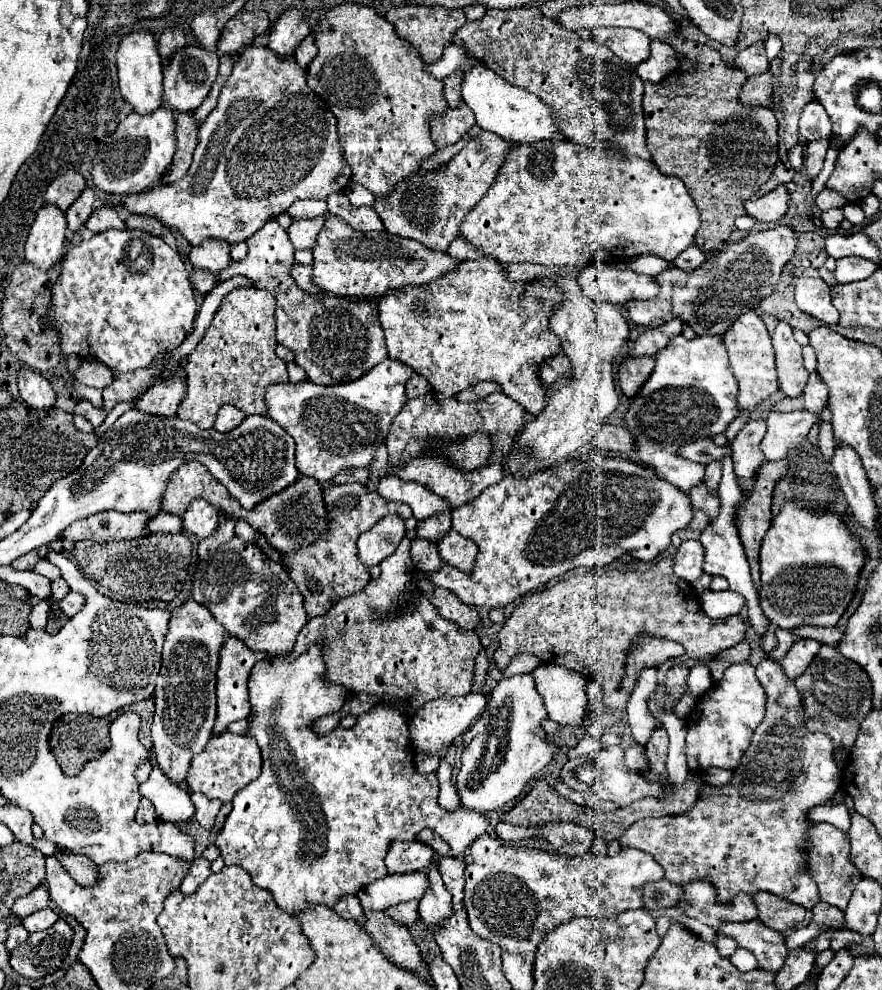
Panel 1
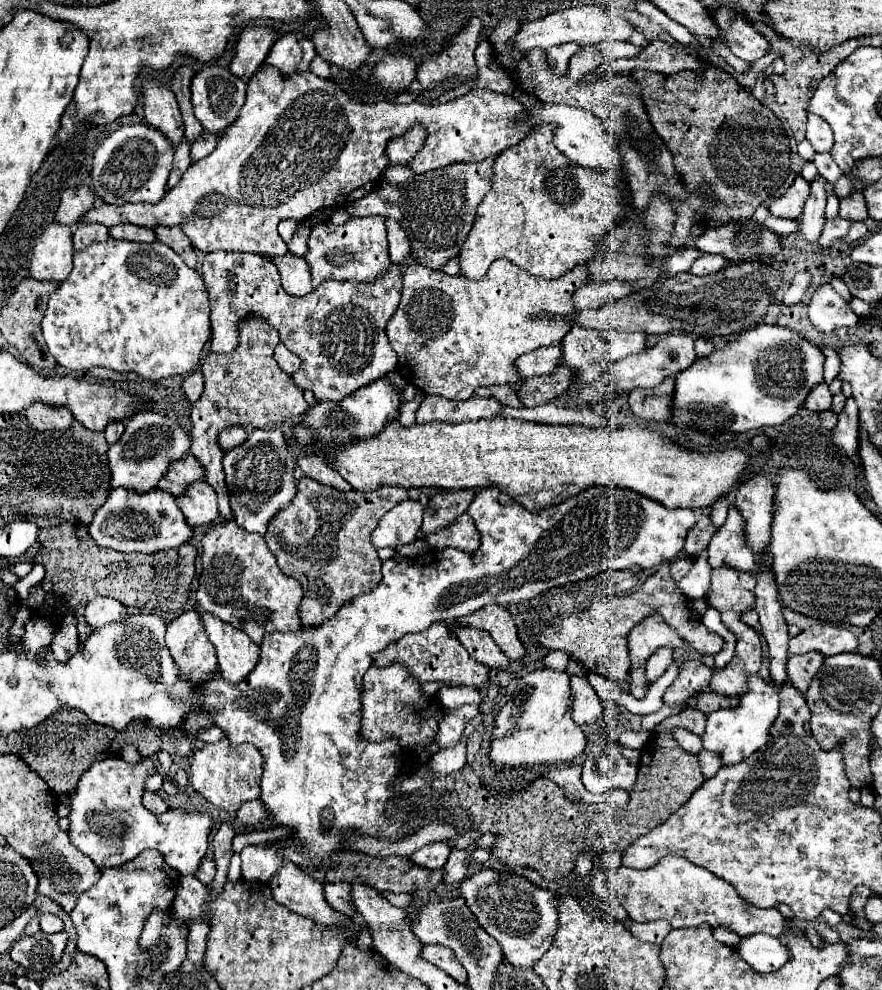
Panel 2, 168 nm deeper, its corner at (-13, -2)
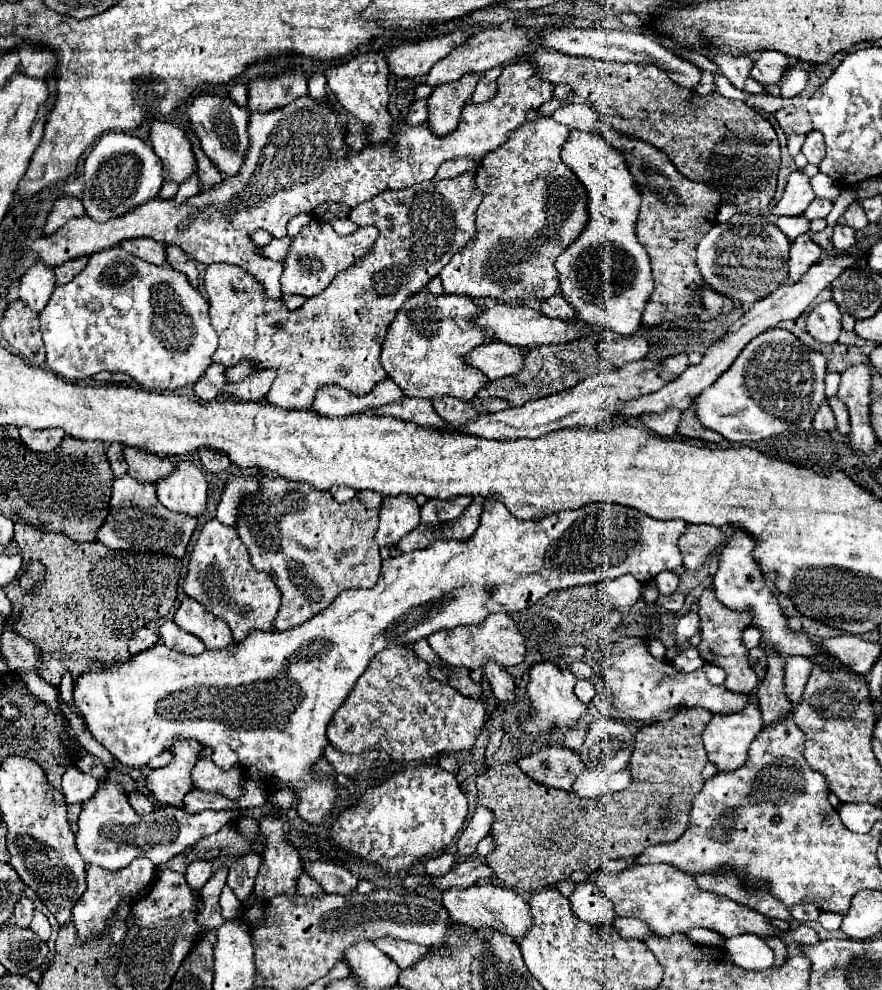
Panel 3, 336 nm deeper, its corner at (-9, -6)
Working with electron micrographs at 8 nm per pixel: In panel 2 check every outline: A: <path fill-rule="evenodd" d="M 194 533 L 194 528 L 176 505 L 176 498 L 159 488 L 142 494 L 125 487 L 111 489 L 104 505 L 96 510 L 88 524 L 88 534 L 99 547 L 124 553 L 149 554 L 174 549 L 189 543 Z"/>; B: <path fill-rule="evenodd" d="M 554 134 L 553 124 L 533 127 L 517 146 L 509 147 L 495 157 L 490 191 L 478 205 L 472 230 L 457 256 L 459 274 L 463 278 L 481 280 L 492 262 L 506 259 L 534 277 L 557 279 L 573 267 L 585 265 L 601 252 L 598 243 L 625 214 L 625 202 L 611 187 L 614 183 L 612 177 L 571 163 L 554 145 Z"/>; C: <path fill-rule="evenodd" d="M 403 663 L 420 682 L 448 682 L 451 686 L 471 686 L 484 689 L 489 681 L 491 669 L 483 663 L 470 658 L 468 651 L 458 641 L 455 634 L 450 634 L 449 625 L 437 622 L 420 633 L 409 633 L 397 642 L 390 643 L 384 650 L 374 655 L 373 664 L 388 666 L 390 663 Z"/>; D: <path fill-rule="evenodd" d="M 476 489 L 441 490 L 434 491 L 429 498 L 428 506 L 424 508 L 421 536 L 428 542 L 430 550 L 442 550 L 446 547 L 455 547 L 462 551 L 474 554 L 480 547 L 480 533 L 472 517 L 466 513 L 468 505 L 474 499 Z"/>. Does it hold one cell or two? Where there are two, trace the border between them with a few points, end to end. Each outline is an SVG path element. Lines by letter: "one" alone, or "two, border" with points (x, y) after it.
A: one
B: one
C: one
D: two, border (465, 512), (446, 526), (421, 535)

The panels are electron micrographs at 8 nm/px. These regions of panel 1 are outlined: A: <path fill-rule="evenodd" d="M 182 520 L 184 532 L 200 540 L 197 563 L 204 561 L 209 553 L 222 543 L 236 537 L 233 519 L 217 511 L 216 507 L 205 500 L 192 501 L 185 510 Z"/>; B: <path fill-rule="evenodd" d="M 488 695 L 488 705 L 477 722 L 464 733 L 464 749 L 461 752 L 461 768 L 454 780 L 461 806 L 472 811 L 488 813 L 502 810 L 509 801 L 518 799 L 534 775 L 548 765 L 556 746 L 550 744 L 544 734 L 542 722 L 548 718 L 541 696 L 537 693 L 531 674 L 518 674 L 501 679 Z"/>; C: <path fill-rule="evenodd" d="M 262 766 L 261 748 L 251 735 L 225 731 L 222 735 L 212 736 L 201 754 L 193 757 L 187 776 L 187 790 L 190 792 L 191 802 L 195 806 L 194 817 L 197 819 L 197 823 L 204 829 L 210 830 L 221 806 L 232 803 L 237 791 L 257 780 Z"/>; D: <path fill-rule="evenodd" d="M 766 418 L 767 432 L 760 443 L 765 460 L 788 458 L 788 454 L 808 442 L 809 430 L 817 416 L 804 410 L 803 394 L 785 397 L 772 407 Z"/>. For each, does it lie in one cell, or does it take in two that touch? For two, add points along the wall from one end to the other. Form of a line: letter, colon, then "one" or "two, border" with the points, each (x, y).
A: two, border (220, 513), (219, 523), (215, 530), (211, 535), (200, 540)
B: one
C: two, border (190, 792), (197, 791), (203, 793), (211, 798), (218, 799), (223, 804)
D: two, border (773, 410), (788, 411), (803, 410)

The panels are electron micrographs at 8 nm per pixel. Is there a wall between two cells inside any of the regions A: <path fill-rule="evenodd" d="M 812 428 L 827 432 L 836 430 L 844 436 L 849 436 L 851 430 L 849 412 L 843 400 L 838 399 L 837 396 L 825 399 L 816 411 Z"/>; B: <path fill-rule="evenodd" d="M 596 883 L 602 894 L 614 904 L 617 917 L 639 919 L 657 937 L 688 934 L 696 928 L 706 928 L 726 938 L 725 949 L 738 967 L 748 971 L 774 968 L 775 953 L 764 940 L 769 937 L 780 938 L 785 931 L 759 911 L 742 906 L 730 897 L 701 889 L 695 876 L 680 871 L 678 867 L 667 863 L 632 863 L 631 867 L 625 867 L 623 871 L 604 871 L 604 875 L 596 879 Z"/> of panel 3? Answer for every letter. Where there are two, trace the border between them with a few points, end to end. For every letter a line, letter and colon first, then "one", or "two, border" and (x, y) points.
A: two, border (827, 399), (830, 410), (834, 415), (835, 429)
B: two, border (726, 938), (737, 934), (752, 933), (764, 939)

